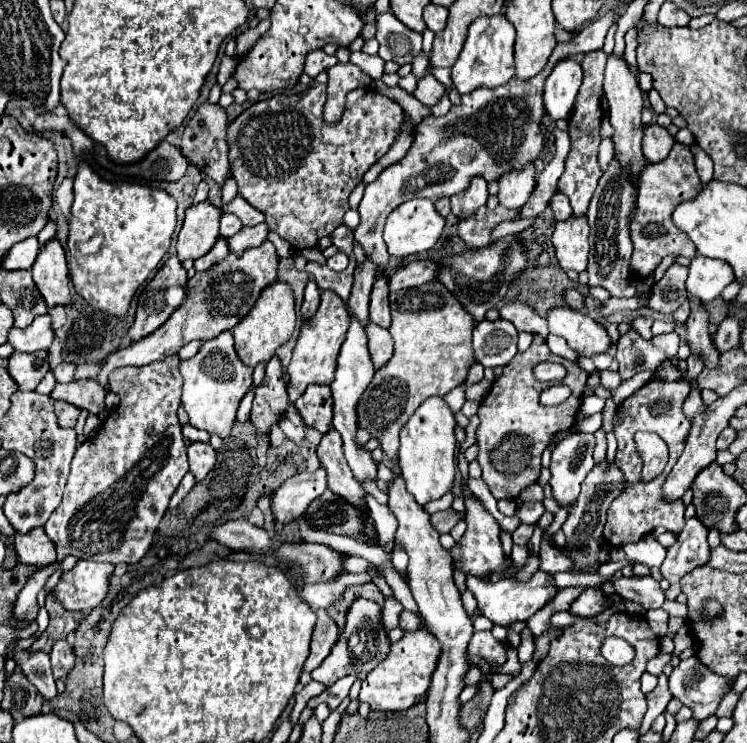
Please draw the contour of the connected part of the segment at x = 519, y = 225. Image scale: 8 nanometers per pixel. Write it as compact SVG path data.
M534 217L520 219L520 221L504 221L504 223L500 223L500 225L494 229L492 237L494 237L494 239L500 239L500 237L510 235L510 233L522 233L522 231L526 231L528 227L532 227L532 223L534 223Z

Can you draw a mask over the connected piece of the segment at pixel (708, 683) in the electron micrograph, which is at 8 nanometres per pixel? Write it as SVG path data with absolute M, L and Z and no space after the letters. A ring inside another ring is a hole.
M696 655L682 659L670 675L670 693L688 705L698 721L714 715L728 691L730 679L714 673Z

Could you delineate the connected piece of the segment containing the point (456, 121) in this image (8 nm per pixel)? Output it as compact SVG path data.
M608 13L588 23L580 33L572 37L572 41L558 43L548 59L548 67L544 67L540 75L528 81L514 77L506 85L494 89L480 87L468 95L462 95L462 103L452 105L446 115L424 119L424 123L414 129L414 141L406 157L384 169L376 181L366 185L364 197L358 207L360 225L354 229L354 239L364 249L366 257L378 267L388 265L388 251L382 239L382 227L386 223L386 217L400 203L414 197L426 197L436 203L442 197L452 197L464 191L474 175L484 175L486 181L494 181L500 175L512 169L520 169L528 161L534 161L544 147L540 121L544 115L542 91L546 77L552 73L558 61L570 55L602 49L604 37L612 23L614 15Z

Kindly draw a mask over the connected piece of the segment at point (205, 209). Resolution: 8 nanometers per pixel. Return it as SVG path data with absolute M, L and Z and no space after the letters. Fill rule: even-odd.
M202 201L198 205L192 205L186 209L184 227L178 235L178 259L198 259L206 255L214 243L218 241L218 223L220 223L222 211L210 205L208 201Z

